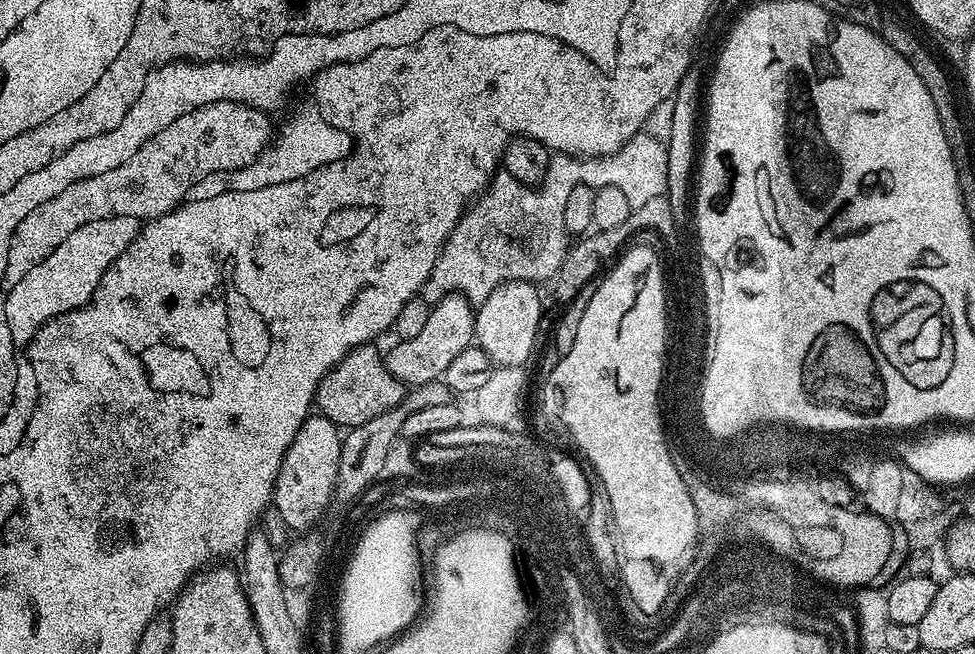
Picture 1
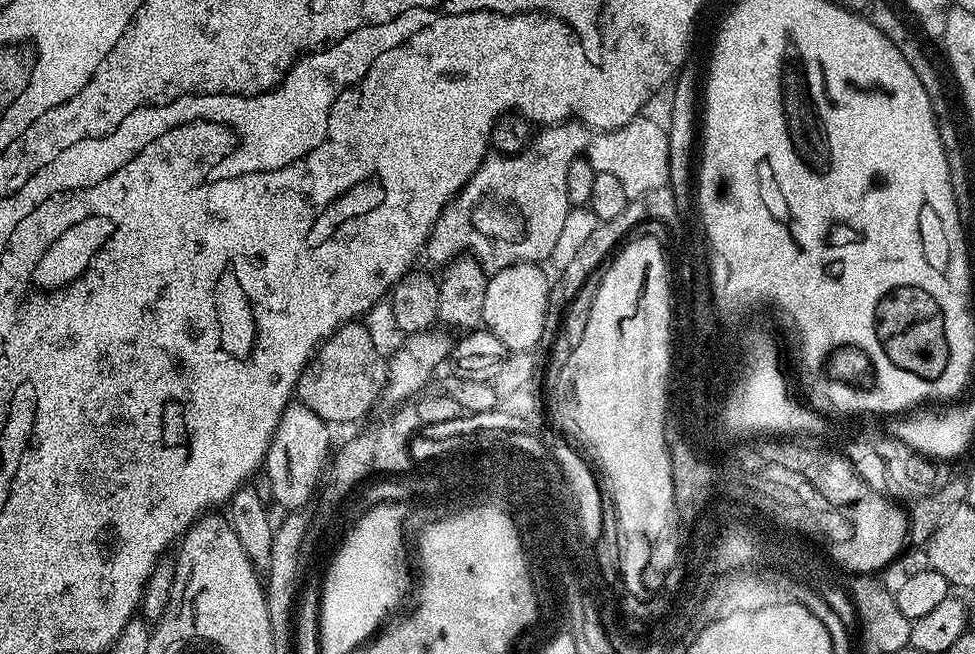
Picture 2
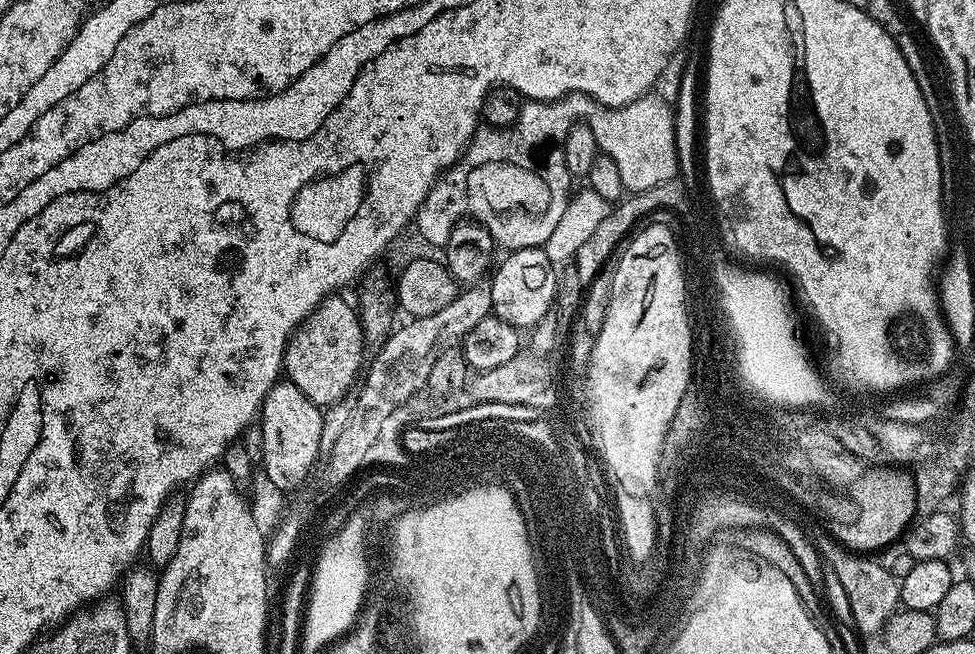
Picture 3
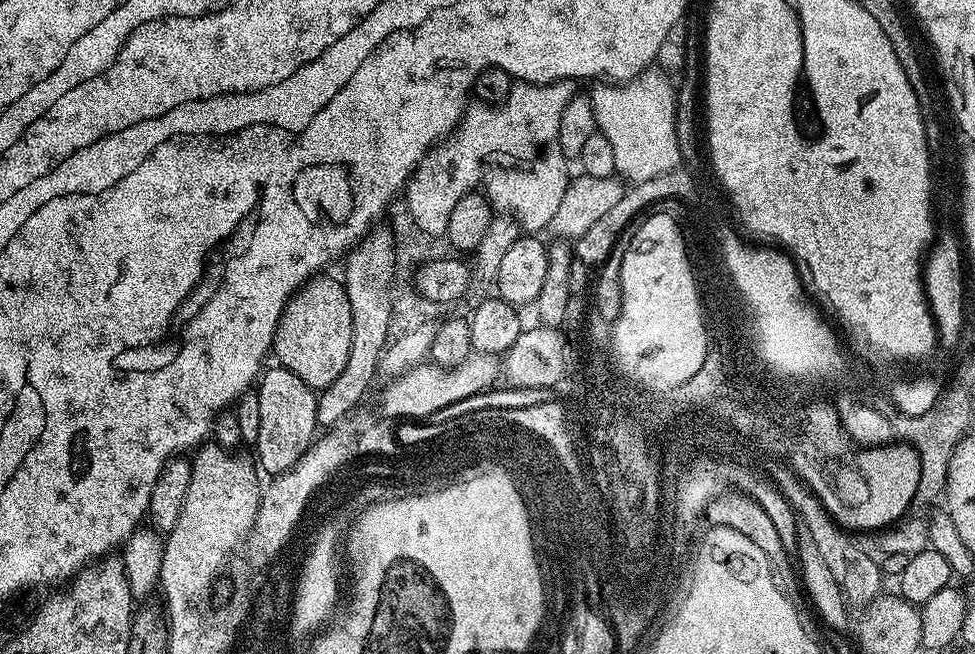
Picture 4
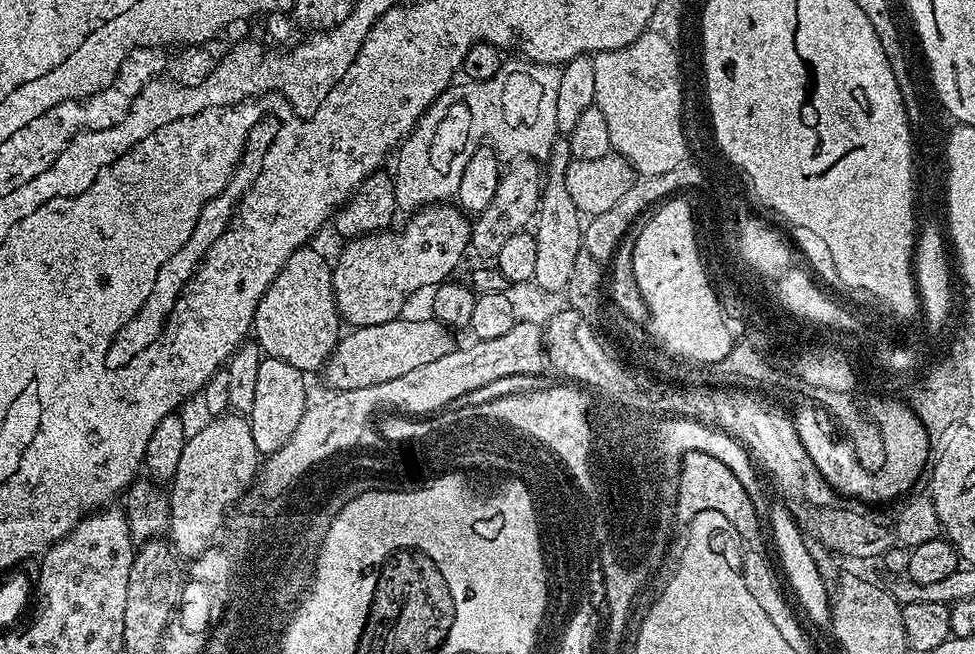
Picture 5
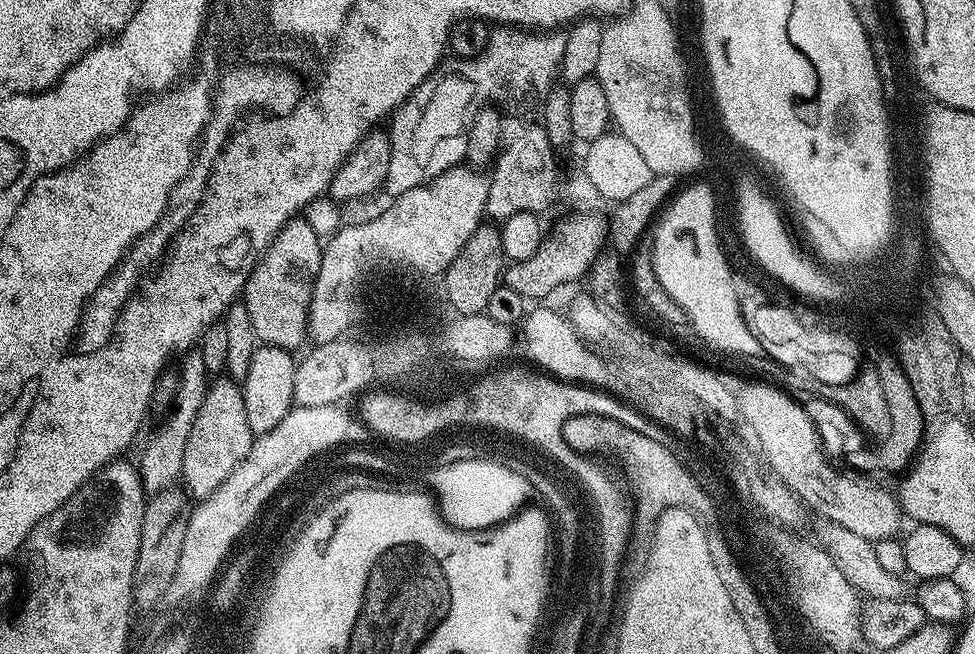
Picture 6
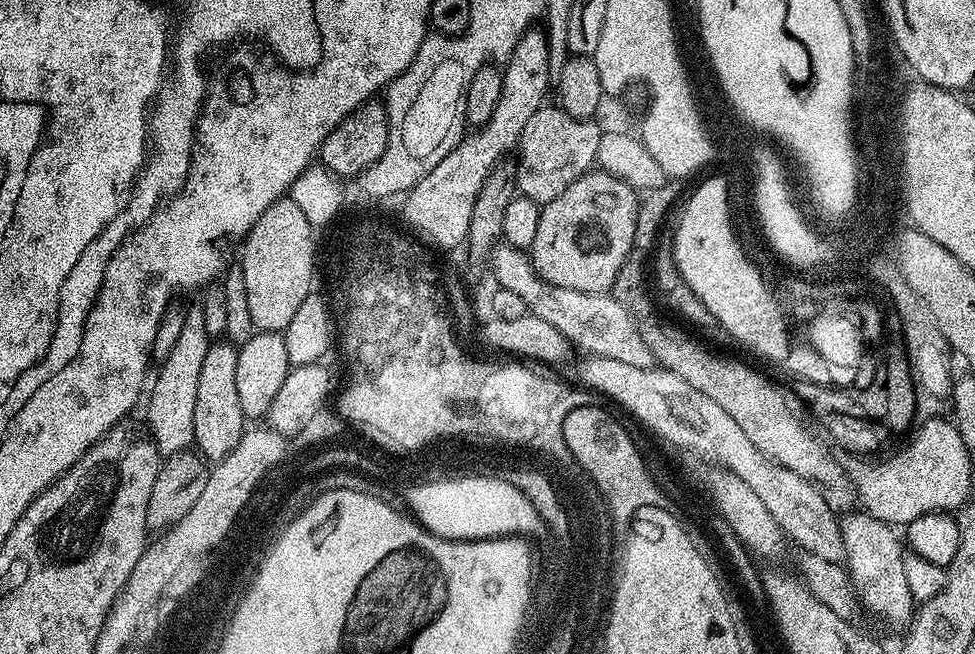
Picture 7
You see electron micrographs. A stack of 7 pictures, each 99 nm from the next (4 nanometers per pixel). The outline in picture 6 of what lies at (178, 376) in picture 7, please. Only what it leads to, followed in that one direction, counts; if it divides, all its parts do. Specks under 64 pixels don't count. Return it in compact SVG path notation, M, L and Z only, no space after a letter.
M193 350L183 357L184 365L178 368L179 384L176 399L171 405L169 415L156 428L156 433L148 440L144 453L138 459L140 481L145 493L155 494L173 487L181 479L182 458L186 454L186 438L190 438L190 426L194 426L194 418L198 406L202 406L202 398L210 383L210 373L206 370L206 362L202 362L202 354Z

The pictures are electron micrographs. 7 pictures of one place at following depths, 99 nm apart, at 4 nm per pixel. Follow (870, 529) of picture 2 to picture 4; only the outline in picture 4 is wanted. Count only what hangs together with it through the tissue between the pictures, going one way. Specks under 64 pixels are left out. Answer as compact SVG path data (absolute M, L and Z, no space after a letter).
M903 442L868 446L864 449L868 456L863 456L861 451L855 453L860 457L860 468L864 468L864 472L852 472L852 484L844 484L844 488L848 488L844 496L848 496L852 512L836 512L832 519L840 516L837 524L848 520L848 530L883 530L897 520L905 519L909 511L907 508L913 507L920 481L920 455L912 445Z

